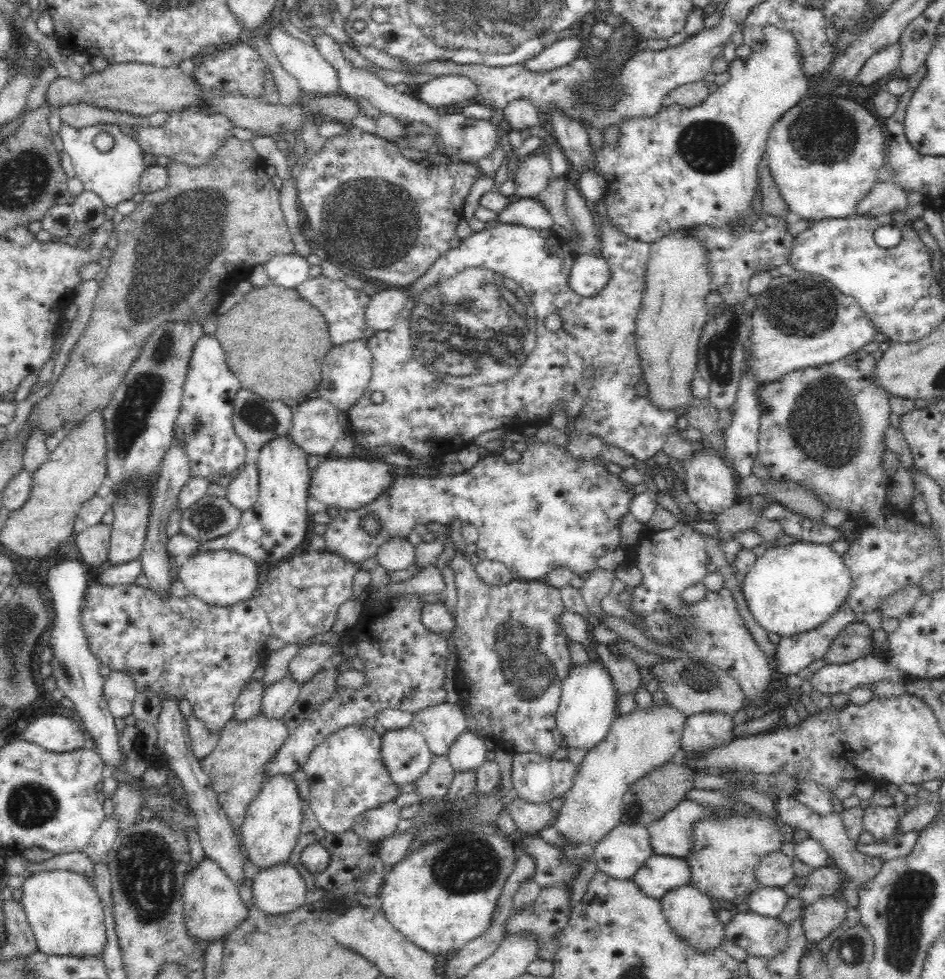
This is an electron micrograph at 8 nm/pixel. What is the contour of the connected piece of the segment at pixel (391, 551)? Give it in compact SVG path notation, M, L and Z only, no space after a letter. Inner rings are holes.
M394 538L386 544L382 544L382 548L378 550L375 557L379 566L386 571L401 571L408 567L413 567L415 558L415 547L410 544L410 539Z

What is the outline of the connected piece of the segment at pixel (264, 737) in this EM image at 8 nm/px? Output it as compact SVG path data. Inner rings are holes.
M260 708L258 714L254 714L254 718L250 718L250 720L242 722L241 720L230 718L220 733L221 737L216 748L206 758L200 759L200 762L201 767L211 776L211 786L216 791L217 799L224 812L231 820L233 829L240 833L246 814L246 806L252 802L252 798L262 789L264 780L270 777L262 773L262 770L264 770L262 766L266 764L268 758L276 756L278 748L284 744L290 732L283 716L280 716L280 718L268 718L263 715Z

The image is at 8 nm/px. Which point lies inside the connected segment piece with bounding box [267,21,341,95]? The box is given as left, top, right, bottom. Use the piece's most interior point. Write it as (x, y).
(315, 75)

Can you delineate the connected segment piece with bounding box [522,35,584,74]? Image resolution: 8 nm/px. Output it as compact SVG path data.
M574 35L566 36L522 64L529 72L538 72L539 74L556 70L556 68L572 62L582 48L582 44L584 44L582 38Z

